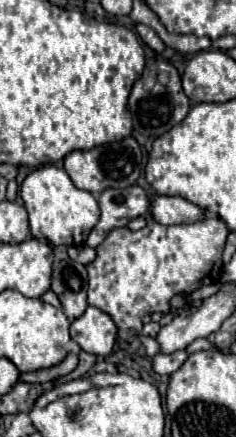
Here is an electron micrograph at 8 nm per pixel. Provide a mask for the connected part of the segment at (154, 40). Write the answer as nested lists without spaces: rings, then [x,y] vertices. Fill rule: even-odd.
[[[143,24],[136,25],[135,29],[143,42],[157,54],[160,54],[166,48],[162,40],[158,37],[153,29]]]

